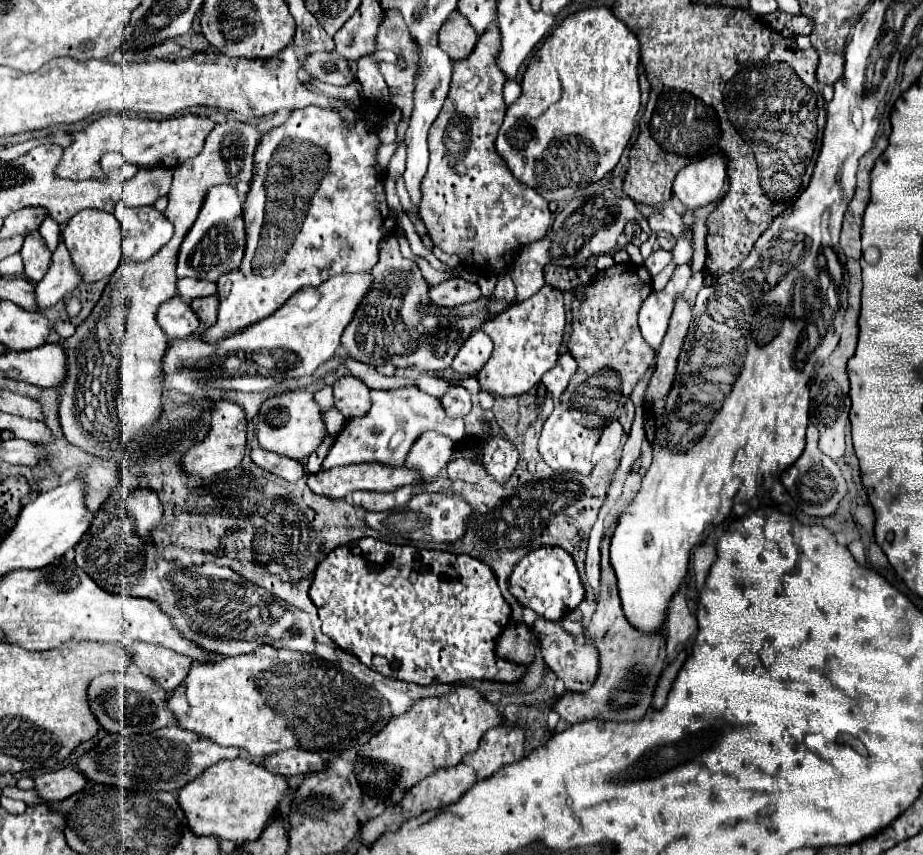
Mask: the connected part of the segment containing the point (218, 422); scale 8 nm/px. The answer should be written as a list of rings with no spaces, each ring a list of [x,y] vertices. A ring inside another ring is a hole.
[[[220,401],[216,403],[214,415],[212,415],[212,425],[206,435],[206,439],[198,445],[194,445],[186,457],[182,459],[182,465],[186,473],[192,473],[196,477],[210,477],[220,471],[228,471],[240,465],[246,449],[246,415],[242,407],[238,407],[232,401]]]

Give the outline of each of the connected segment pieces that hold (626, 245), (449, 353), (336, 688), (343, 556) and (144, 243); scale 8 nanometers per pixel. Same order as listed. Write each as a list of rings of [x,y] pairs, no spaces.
[[[624,234],[618,238],[617,244],[622,246],[627,251],[633,263],[636,263],[637,265],[643,264],[644,260],[640,254],[639,247],[628,242]]]
[[[386,237],[380,245],[380,259],[370,271],[376,279],[374,289],[358,307],[352,323],[342,335],[342,345],[356,361],[378,367],[392,363],[394,367],[410,367],[414,371],[440,371],[450,367],[454,355],[464,341],[480,329],[480,325],[508,307],[506,299],[480,297],[460,307],[438,307],[428,301],[428,287],[412,259],[404,259],[396,237]]]
[[[262,645],[248,655],[222,657],[206,663],[194,661],[180,687],[168,693],[166,705],[180,729],[216,741],[222,747],[244,749],[252,755],[252,761],[286,749],[316,753],[342,751],[366,743],[392,717],[388,701],[372,685],[356,679],[344,665],[308,653],[276,651],[270,645]]]
[[[368,537],[334,549],[316,567],[310,599],[318,607],[322,633],[326,633],[342,651],[358,657],[368,667],[374,655],[386,657],[392,667],[390,677],[394,679],[416,685],[452,685],[468,679],[518,683],[526,675],[522,665],[508,663],[496,655],[496,637],[510,623],[510,605],[504,601],[496,585],[496,575],[480,559],[390,545]]]
[[[118,203],[116,217],[124,237],[124,263],[148,261],[172,239],[174,225],[154,205],[128,207]]]

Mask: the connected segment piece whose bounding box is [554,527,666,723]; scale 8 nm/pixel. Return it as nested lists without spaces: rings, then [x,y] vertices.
[[[612,527],[606,529],[600,547],[600,593],[598,593],[598,607],[592,619],[586,625],[586,643],[594,643],[600,653],[600,671],[598,679],[592,689],[584,693],[566,691],[556,703],[554,711],[566,723],[580,723],[588,719],[604,719],[604,721],[640,721],[652,703],[652,695],[656,689],[656,681],[664,669],[666,661],[666,627],[658,629],[656,633],[644,633],[628,623],[624,617],[616,575],[612,571],[608,559],[608,541],[610,541]]]

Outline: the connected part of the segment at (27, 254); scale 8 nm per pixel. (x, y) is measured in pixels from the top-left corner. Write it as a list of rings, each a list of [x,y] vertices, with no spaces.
[[[38,229],[26,235],[26,241],[22,245],[22,259],[24,259],[24,271],[30,277],[32,283],[40,283],[42,277],[48,271],[52,253],[46,249],[44,239],[38,235]]]

